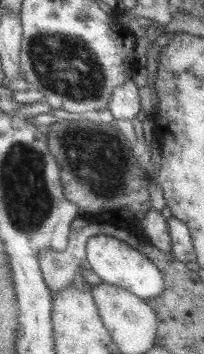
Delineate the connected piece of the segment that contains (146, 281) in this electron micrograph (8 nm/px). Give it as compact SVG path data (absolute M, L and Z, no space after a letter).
M98 234L88 238L85 243L85 251L90 269L99 276L102 282L123 288L144 301L161 295L164 279L158 268L154 267L146 256L123 241L116 240L112 236Z

